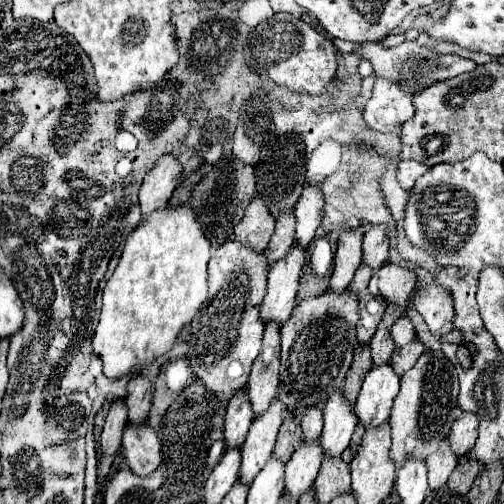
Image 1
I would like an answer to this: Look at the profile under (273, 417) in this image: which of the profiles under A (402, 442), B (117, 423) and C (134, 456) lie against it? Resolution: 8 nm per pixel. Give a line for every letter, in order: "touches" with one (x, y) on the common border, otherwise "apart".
A: apart
B: apart
C: apart

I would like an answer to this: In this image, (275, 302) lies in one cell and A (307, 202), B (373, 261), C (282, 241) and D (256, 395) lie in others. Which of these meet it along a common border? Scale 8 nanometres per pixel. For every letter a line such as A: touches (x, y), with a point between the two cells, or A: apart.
A: touches (300, 248)
B: apart
C: touches (281, 257)
D: touches (274, 323)

